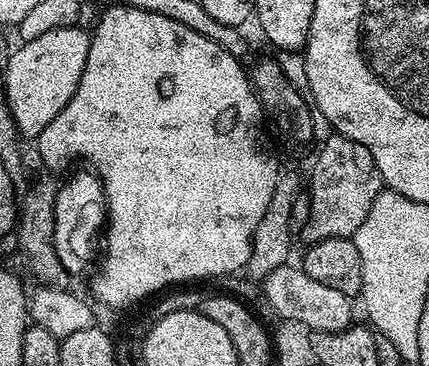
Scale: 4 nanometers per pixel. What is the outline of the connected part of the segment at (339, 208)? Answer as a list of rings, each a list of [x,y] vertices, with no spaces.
[[[331,136],[325,139],[312,165],[310,219],[306,219],[302,234],[308,243],[335,237],[355,238],[358,227],[362,227],[366,215],[370,215],[370,207],[374,207],[374,199],[382,188],[380,172],[370,151],[349,137]]]

